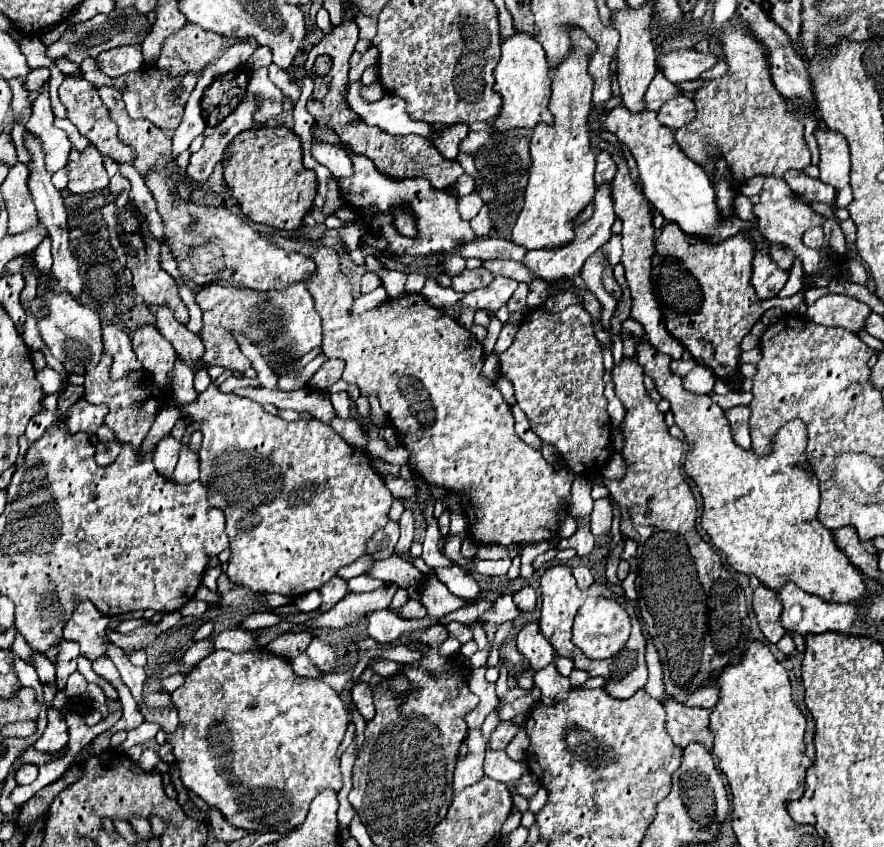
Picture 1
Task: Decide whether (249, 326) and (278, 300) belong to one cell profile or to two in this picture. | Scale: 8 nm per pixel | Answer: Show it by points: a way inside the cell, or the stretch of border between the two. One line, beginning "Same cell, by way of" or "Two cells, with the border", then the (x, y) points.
Same cell, by way of (256, 307)

